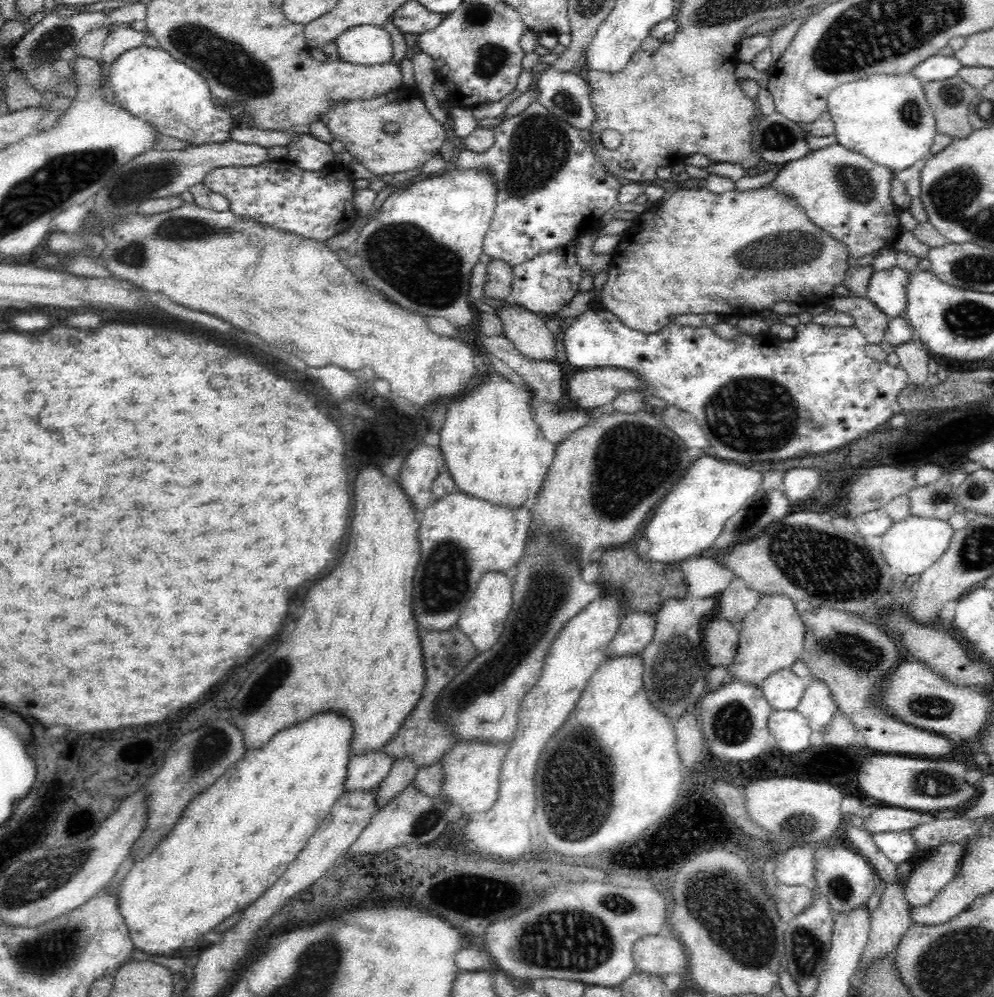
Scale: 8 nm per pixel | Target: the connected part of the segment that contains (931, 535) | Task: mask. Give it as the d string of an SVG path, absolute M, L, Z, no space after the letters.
M909 516L900 522L892 524L882 535L882 552L888 558L890 566L906 576L922 575L926 568L930 568L942 556L942 552L948 548L953 530L949 521L934 518L920 518Z

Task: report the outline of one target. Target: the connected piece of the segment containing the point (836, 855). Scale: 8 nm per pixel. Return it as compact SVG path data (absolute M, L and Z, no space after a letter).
M824 847L817 850L820 859L817 864L816 878L822 894L830 908L840 914L850 914L856 908L864 908L876 890L877 876L868 862L846 847Z

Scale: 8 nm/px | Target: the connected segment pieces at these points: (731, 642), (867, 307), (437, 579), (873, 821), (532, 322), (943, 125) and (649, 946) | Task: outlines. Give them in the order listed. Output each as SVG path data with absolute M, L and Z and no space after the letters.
M713 618L704 624L701 632L708 664L711 667L722 665L726 668L736 654L739 639L739 625L728 620Z
M833 293L828 296L825 304L851 316L853 326L864 335L867 343L879 345L884 341L889 318L867 298L852 298Z
M458 489L444 496L442 500L432 501L432 504L424 509L417 528L420 560L415 568L411 592L412 617L419 632L424 632L424 630L440 632L440 630L454 628L460 612L464 610L477 584L486 574L505 573L506 570L523 560L530 524L530 507L531 500L518 510L510 510L476 497L466 496Z
M893 806L874 807L870 814L862 817L863 828L872 833L908 832L913 826L918 825L916 820L921 815L912 811Z
M519 305L498 311L506 337L518 353L530 362L555 362L556 337L542 317Z
M957 75L928 82L922 85L922 89L929 108L935 114L938 134L948 134L958 140L972 134L968 106L977 101L978 90Z
M646 935L636 942L632 954L638 972L661 978L678 974L687 981L688 960L683 944L676 936Z

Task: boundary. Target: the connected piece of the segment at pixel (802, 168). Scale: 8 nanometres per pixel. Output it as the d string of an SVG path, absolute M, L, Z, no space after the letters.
M836 143L810 151L799 159L777 167L776 175L768 185L787 196L794 205L798 205L800 211L806 213L808 221L827 232L836 242L843 244L850 258L874 255L881 248L892 246L902 231L899 223L900 209L893 204L889 193L892 170L874 164L860 153L847 150Z

